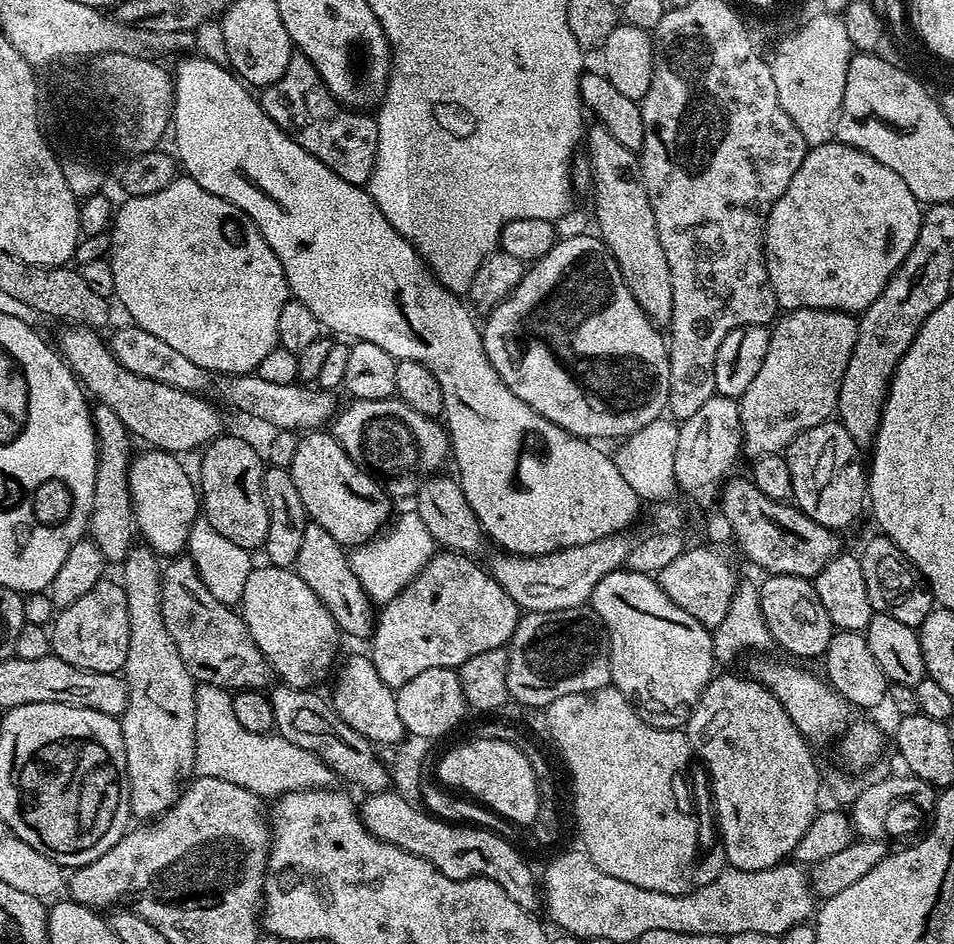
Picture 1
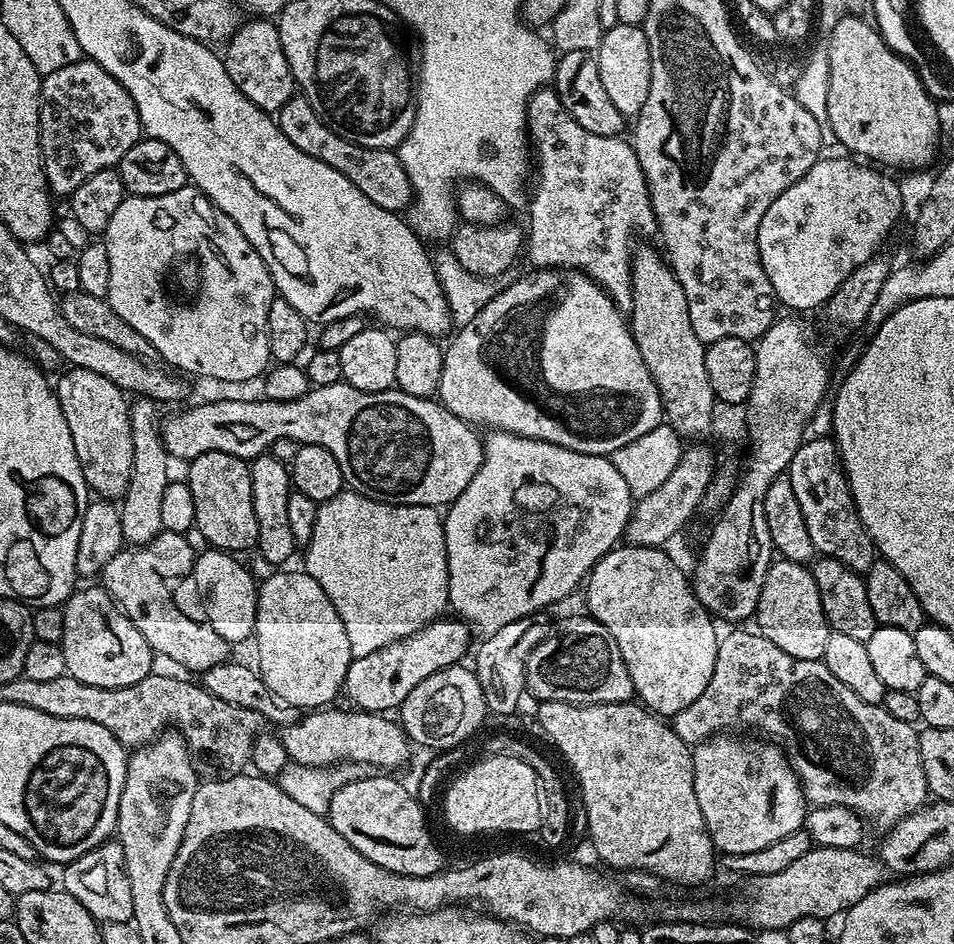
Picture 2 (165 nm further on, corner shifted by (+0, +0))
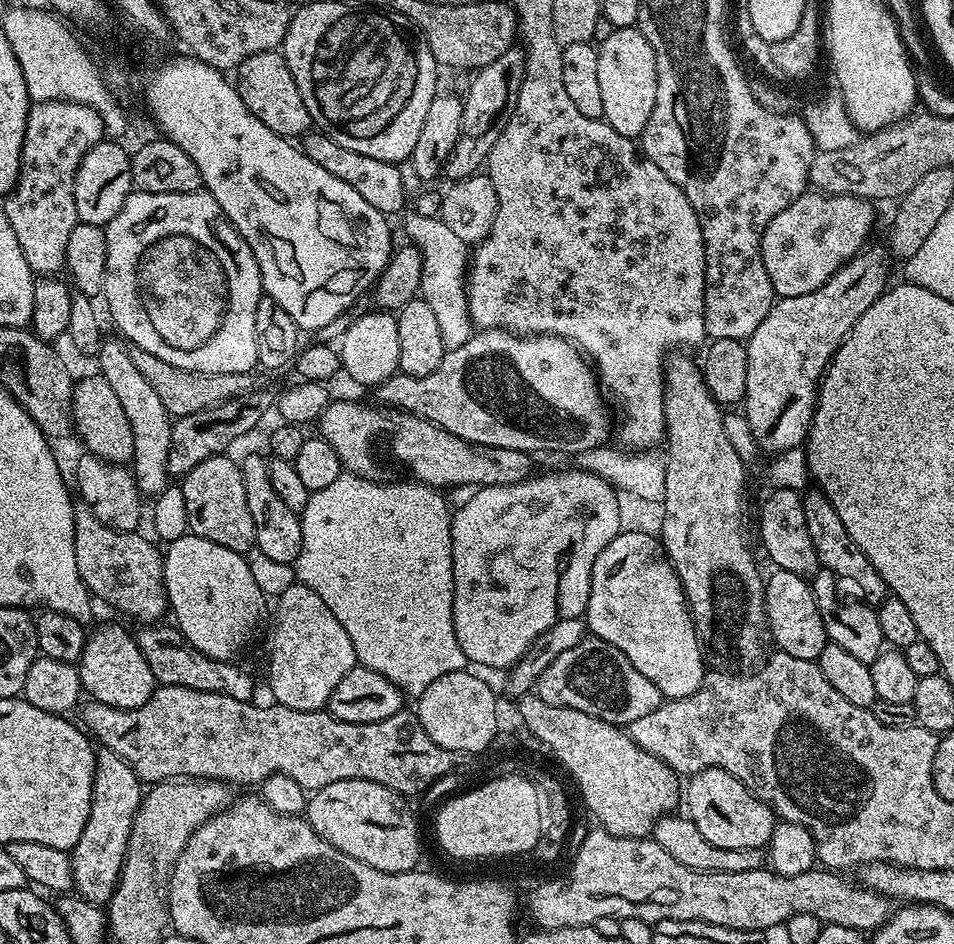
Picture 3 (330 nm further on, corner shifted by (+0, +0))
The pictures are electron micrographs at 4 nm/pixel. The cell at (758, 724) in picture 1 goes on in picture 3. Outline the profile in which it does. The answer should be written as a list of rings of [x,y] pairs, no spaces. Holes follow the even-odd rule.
[[[707,768],[687,777],[686,804],[687,800],[686,812],[698,834],[702,834],[706,842],[714,842],[714,846],[722,846],[726,850],[764,848],[778,823],[778,817],[769,804],[763,804],[725,768]]]

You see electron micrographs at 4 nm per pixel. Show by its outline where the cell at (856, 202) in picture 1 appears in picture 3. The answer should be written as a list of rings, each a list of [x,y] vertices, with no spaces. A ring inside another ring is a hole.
[[[808,190],[775,216],[760,236],[760,249],[777,297],[818,290],[847,260],[857,256],[869,243],[868,235],[876,220],[872,208],[873,201],[857,196],[832,196],[829,192]]]

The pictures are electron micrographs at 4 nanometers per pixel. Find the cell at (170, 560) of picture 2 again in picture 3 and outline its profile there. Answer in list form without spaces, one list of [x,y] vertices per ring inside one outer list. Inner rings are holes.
[[[82,502],[75,505],[74,530],[76,531],[76,561],[80,583],[87,586],[89,593],[100,600],[105,600],[112,608],[133,616],[136,620],[156,620],[163,612],[169,611],[167,590],[164,588],[164,557],[161,549],[151,539],[140,536],[139,531],[115,532],[107,528]]]

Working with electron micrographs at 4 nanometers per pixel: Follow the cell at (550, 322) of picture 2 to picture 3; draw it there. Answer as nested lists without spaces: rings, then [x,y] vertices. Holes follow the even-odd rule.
[[[485,328],[462,342],[462,346],[447,349],[434,374],[397,374],[382,382],[375,392],[375,399],[381,405],[422,416],[444,428],[451,436],[486,448],[505,448],[529,454],[575,454],[607,445],[608,435],[614,432],[608,408],[600,401],[602,388],[593,365],[571,340],[564,340],[561,336],[525,336],[513,334],[507,328]]]

